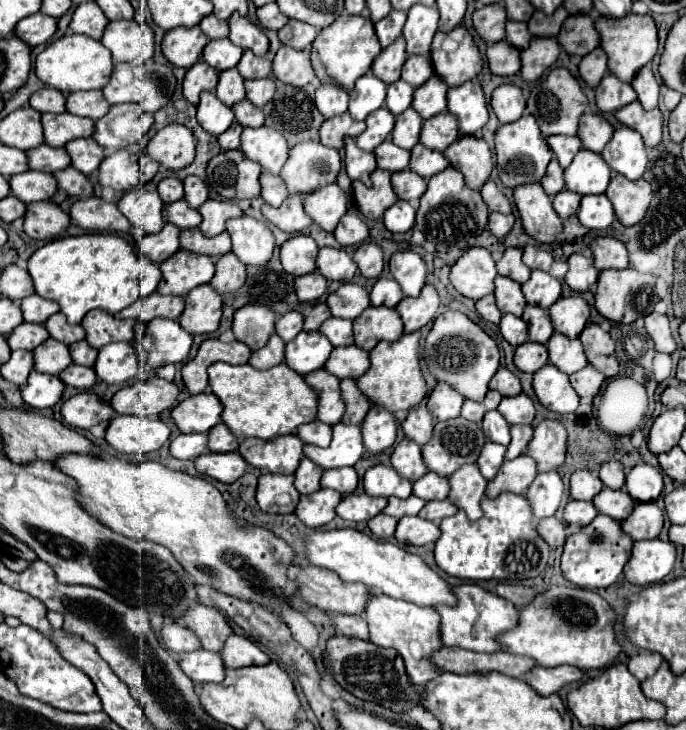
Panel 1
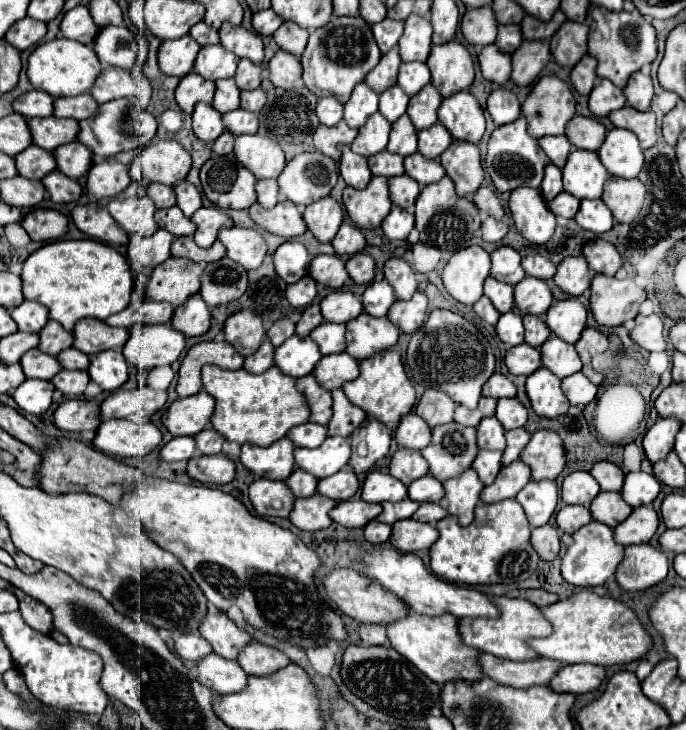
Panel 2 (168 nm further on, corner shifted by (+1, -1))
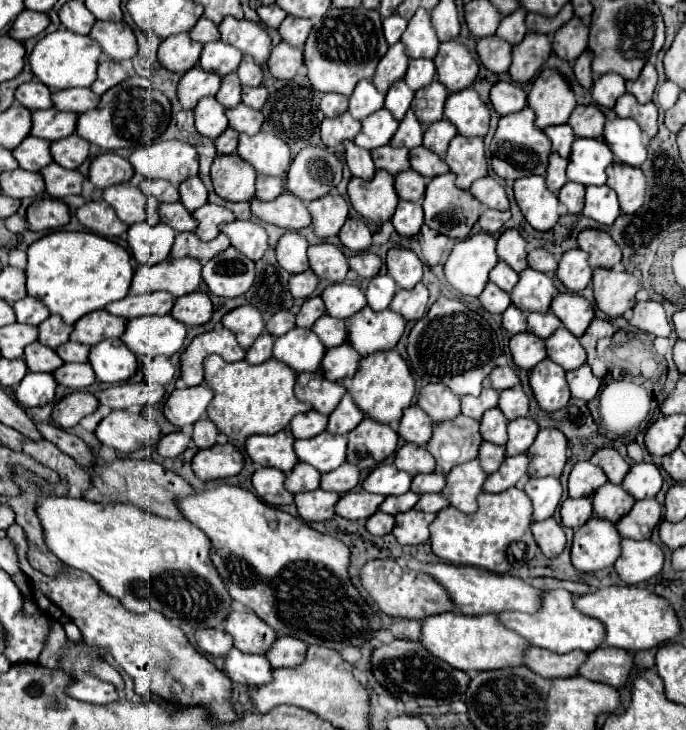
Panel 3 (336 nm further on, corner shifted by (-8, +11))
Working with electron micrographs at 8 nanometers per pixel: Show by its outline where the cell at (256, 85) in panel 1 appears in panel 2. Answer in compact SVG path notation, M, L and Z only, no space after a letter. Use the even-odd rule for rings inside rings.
M261 88L241 92L241 108L249 110L249 112L259 112L263 108L265 100L267 100L267 96L265 96L265 92Z

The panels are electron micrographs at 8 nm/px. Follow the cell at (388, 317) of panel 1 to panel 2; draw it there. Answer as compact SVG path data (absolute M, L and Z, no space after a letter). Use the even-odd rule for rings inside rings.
M361 314L355 320L347 322L347 354L355 356L355 360L371 358L383 350L395 346L399 338L399 328L391 324L385 316L375 318L369 314Z

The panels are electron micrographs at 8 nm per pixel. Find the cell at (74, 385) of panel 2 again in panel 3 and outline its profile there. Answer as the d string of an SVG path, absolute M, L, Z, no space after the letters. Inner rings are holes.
M88 362L84 364L62 364L58 370L54 370L54 378L58 384L64 384L70 390L82 390L96 382L96 376L92 372L92 366Z

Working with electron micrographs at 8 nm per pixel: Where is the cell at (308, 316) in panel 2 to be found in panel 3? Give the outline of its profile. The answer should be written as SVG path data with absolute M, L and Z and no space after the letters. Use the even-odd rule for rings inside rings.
M312 296L312 298L308 298L308 300L302 304L302 308L300 308L298 316L296 316L296 326L300 326L300 328L312 328L314 322L316 322L324 312L326 312L326 306L324 306L322 298L320 298L320 296Z

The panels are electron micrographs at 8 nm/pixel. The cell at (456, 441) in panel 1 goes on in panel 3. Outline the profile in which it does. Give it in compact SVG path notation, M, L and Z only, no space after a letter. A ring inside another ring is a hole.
M456 416L434 424L434 434L426 448L436 458L436 464L448 474L454 466L478 458L478 448L482 436L478 432L478 422L468 416Z

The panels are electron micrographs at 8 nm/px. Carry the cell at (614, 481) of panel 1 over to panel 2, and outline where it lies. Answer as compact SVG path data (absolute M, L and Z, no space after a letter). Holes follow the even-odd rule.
M597 462L589 474L599 482L601 490L607 490L607 492L619 492L625 478L623 470L613 462Z

